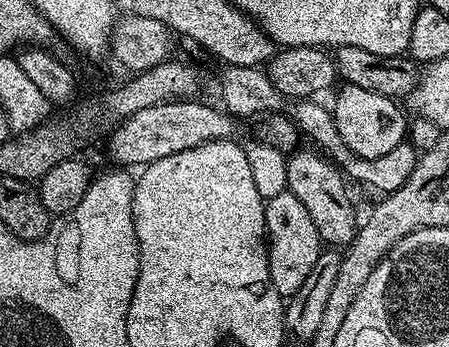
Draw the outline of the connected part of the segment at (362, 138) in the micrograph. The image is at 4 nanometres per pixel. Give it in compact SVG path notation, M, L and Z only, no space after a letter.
M344 84L342 88L334 94L336 97L333 114L337 131L349 150L355 152L358 157L375 160L378 156L389 154L393 147L405 141L408 136L408 114L405 109L403 114L403 109L399 106L402 104L396 98L377 95L377 91L365 91L365 87L353 87L349 84Z

